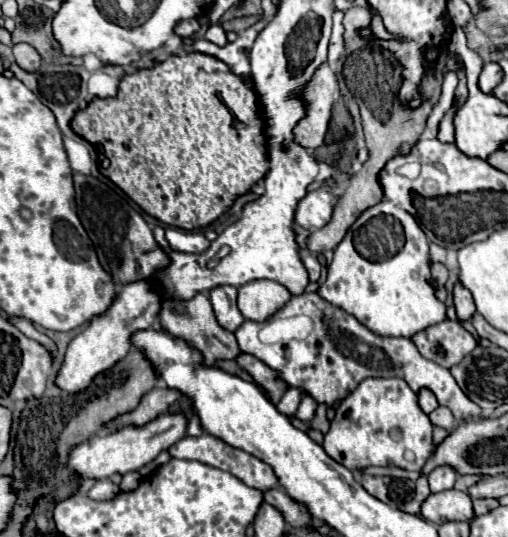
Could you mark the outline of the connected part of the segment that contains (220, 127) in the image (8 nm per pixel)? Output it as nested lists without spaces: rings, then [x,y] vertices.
[[[190,52],[188,56],[170,56],[164,62],[158,62],[152,70],[138,70],[130,76],[124,76],[118,88],[118,96],[114,98],[96,98],[92,100],[84,110],[80,110],[74,120],[72,120],[72,130],[86,138],[88,142],[92,142],[96,146],[96,152],[100,156],[100,160],[106,160],[104,166],[100,166],[100,172],[110,178],[120,190],[124,190],[144,212],[148,212],[150,216],[158,218],[160,222],[168,224],[168,226],[176,226],[176,228],[184,228],[184,230],[198,230],[204,228],[208,224],[212,224],[218,216],[222,216],[238,196],[250,192],[250,188],[264,178],[264,174],[268,172],[270,164],[268,164],[268,138],[264,134],[264,118],[262,118],[262,108],[254,90],[254,84],[250,80],[250,76],[238,76],[230,70],[228,64],[224,64],[222,60],[214,58],[214,56],[206,56],[200,52]]]

